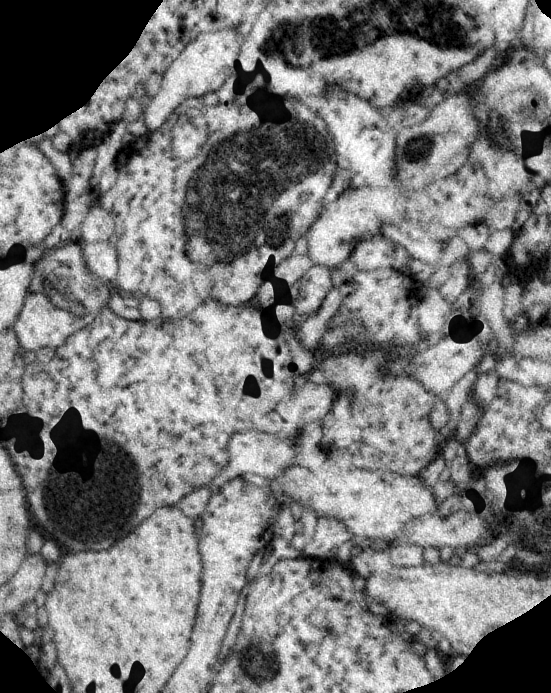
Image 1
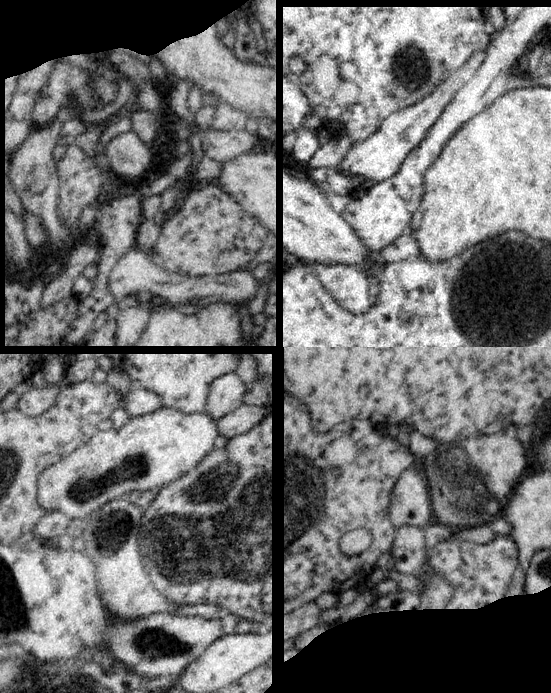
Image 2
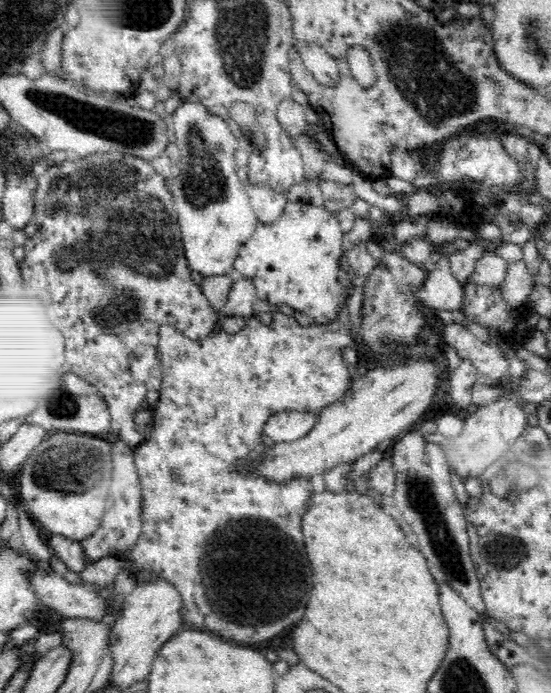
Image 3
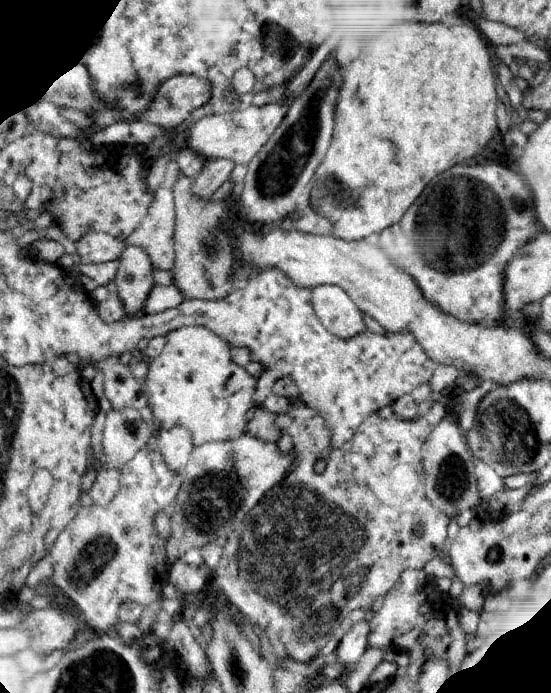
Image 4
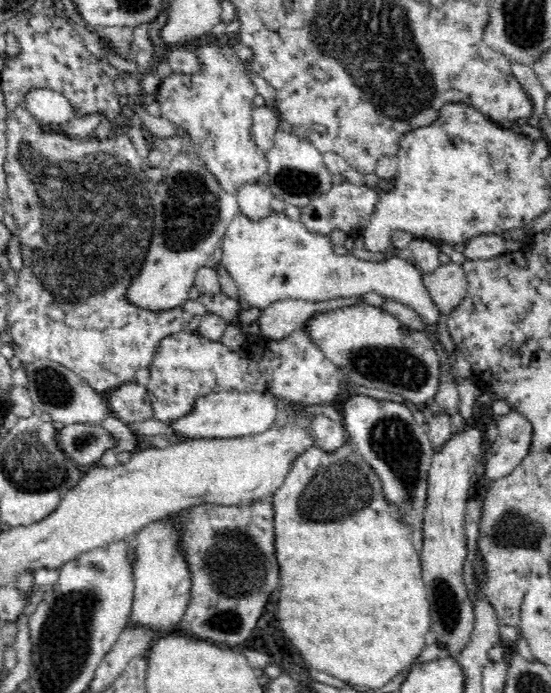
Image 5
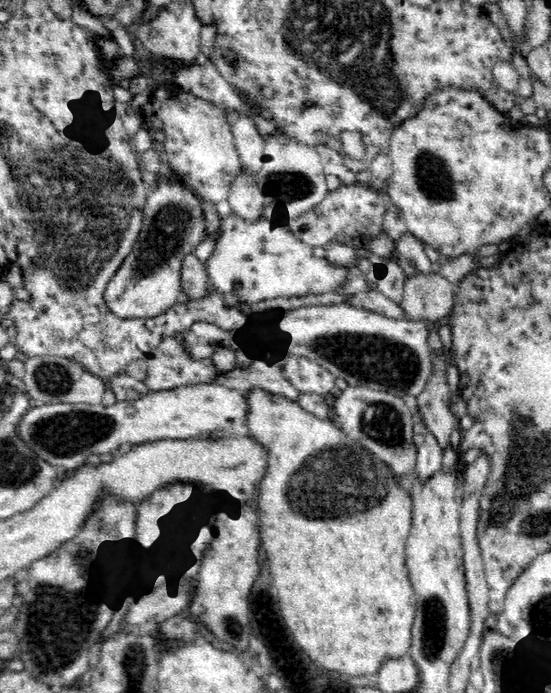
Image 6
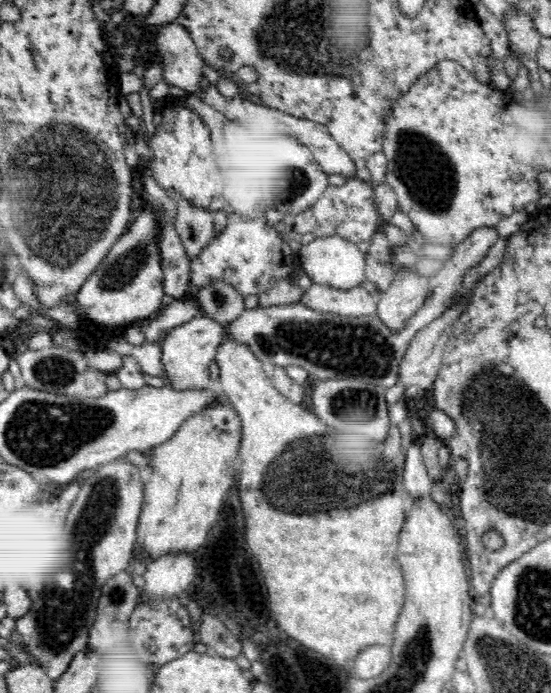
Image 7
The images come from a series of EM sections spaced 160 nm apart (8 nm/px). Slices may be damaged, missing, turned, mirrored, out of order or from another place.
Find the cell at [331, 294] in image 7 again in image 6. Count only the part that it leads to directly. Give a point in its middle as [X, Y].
[374, 301]

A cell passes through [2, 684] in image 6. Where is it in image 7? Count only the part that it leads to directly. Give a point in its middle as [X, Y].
[31, 689]

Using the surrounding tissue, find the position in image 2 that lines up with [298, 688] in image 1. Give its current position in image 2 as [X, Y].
[385, 27]

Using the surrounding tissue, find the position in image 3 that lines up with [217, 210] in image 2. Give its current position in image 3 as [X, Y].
[425, 328]

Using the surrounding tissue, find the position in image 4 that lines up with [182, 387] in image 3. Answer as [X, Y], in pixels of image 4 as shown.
[363, 386]

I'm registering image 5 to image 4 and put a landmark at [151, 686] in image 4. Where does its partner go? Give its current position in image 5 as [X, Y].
[104, 31]

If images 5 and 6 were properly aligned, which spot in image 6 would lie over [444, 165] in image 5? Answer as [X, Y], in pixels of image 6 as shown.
[447, 170]

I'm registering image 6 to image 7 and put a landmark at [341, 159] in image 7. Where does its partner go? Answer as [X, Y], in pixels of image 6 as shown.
[340, 162]

